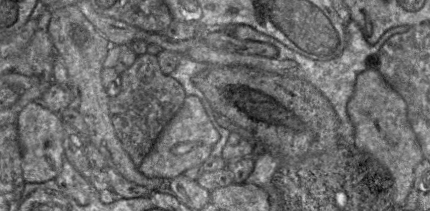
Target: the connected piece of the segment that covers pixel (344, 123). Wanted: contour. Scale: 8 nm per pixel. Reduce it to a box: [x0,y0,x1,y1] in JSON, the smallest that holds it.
[234,20,413,144]

